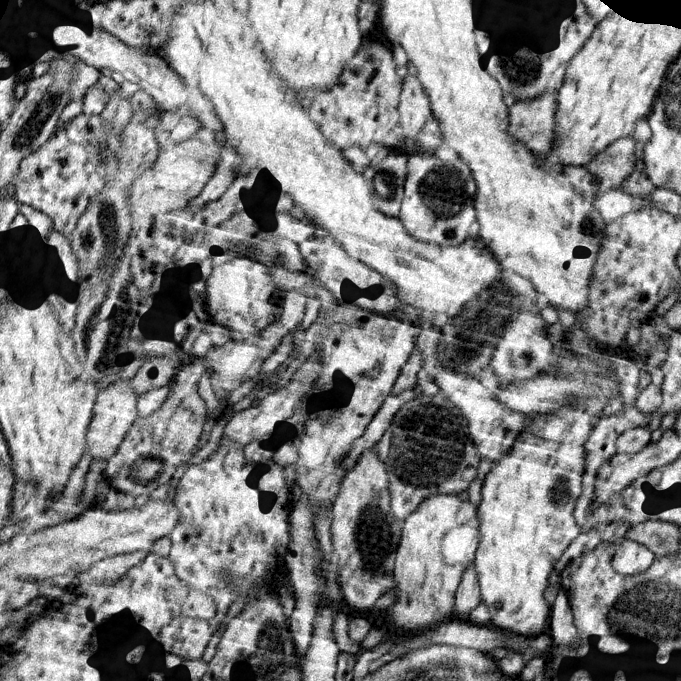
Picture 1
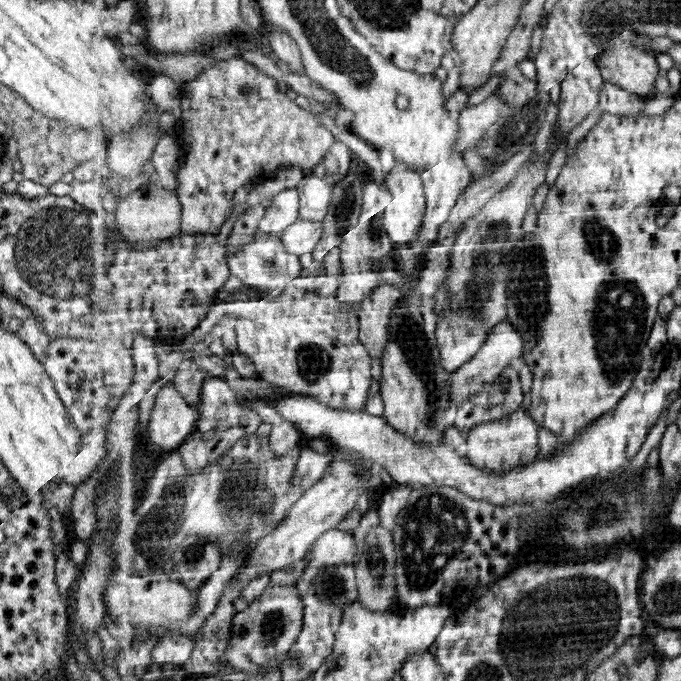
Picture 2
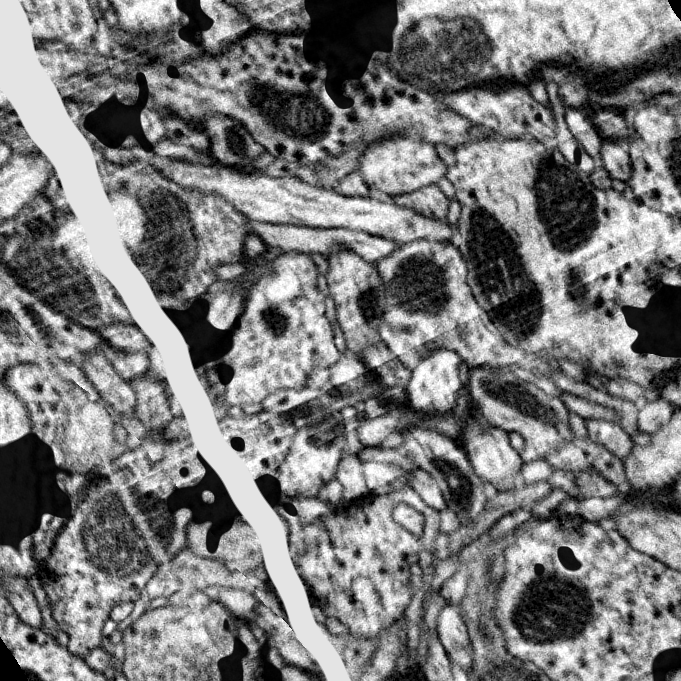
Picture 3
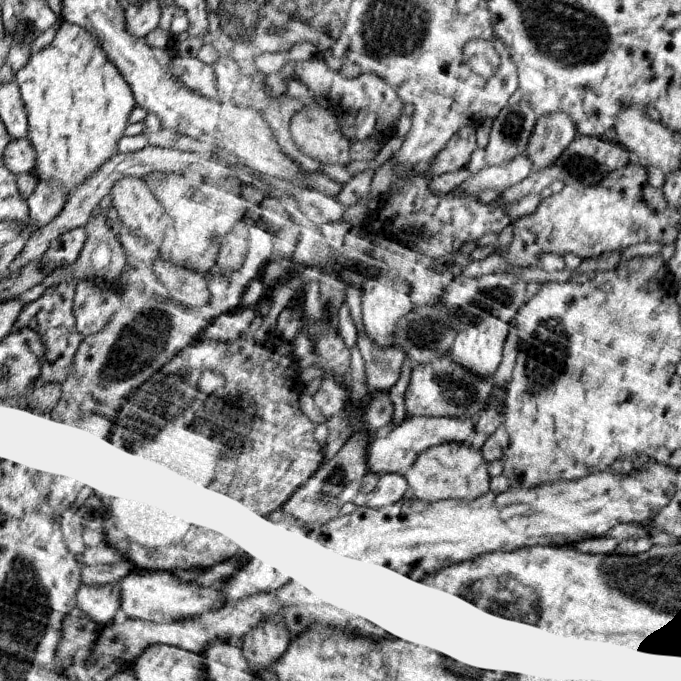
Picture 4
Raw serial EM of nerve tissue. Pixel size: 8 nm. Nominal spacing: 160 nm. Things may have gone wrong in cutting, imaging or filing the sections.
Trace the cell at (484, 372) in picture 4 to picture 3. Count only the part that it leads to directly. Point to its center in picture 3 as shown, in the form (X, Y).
(434, 387)

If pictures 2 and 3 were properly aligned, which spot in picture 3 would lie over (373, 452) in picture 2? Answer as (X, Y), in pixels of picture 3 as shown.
(277, 214)

